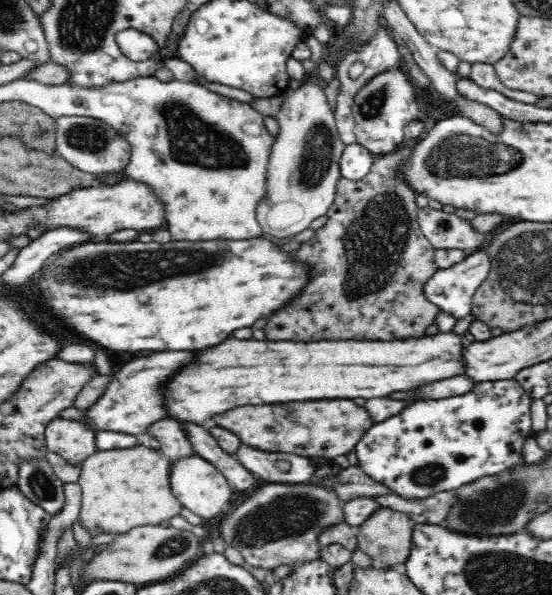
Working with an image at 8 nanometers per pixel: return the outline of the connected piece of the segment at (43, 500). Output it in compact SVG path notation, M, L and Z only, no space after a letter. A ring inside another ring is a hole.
M46 456L31 457L19 465L16 485L25 497L51 515L64 507L63 481Z

